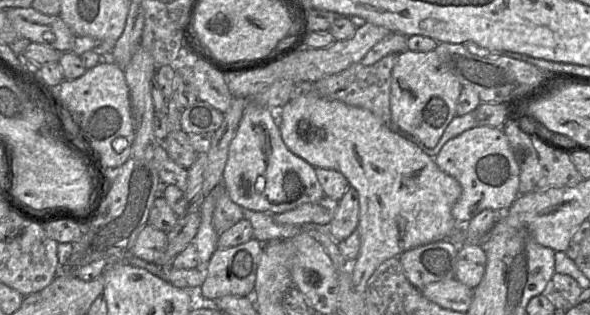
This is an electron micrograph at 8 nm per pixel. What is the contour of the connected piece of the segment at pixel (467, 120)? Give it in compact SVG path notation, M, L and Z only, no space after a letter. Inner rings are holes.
M474 111L462 116L456 115L444 130L437 145L433 148L428 148L417 137L413 136L408 132L401 130L393 122L388 123L388 127L391 131L411 141L412 143L417 145L424 153L426 153L428 156L433 158L435 158L435 156L440 152L440 150L442 149L442 147L445 145L447 141L475 126L476 126L476 120L475 120Z

